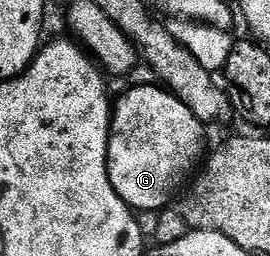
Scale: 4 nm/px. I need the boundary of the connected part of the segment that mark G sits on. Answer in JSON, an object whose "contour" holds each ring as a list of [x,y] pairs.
{"contour":[[[157,83],[154,84],[138,84],[135,88],[128,89],[119,100],[117,97],[116,109],[112,114],[110,179],[114,181],[114,188],[122,195],[123,200],[139,213],[161,213],[162,207],[181,190],[182,183],[186,179],[189,181],[199,171],[208,152],[207,129],[203,121],[199,120],[179,96]]]}

